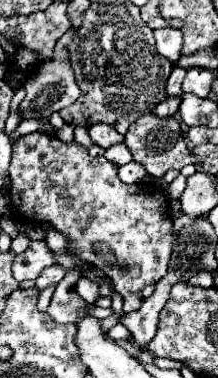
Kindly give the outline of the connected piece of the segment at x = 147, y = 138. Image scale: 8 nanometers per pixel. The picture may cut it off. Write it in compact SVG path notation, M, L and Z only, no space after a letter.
M143 114L131 130L125 134L125 144L133 154L133 160L139 162L151 176L161 178L169 168L181 170L183 166L191 164L191 154L185 144L185 138L181 134L179 122L175 118L155 118L155 114Z

